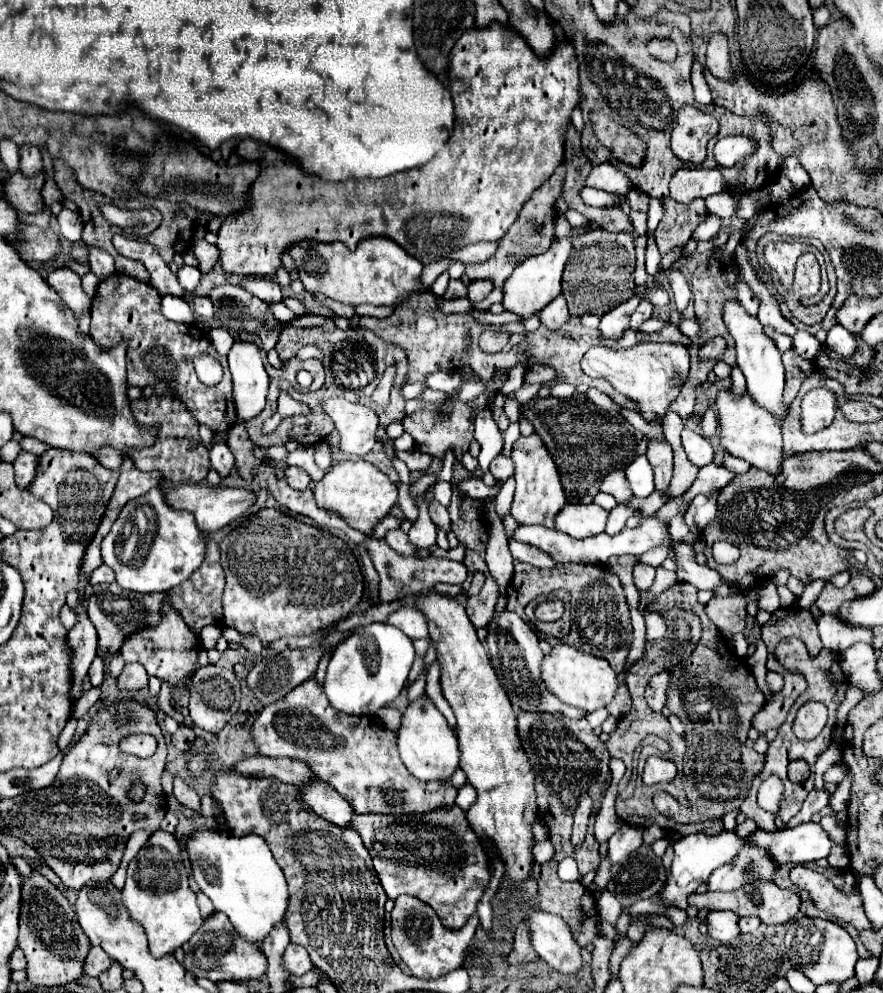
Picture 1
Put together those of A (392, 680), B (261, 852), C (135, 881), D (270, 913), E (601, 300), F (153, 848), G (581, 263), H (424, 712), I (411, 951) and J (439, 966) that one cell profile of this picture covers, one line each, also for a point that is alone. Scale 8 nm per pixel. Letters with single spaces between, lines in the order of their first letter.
A
B D
C F
E G
H
I J

